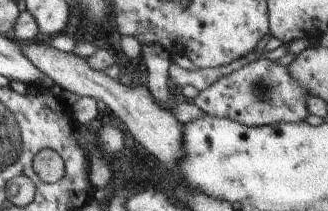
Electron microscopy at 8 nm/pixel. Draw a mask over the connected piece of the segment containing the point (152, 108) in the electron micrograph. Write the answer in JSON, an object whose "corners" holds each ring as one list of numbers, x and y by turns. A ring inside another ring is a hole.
{"corners":[[32,41,18,42,20,54,37,70,43,74,45,80,54,83,61,90,73,93,77,98,89,97,103,102,114,115,121,121,121,126,126,130,130,140,147,150,159,163,163,163,170,171,174,172,176,160,180,157,180,124,165,110,150,94,145,85,127,88,117,80,113,80,104,71,93,69,85,58,79,58,72,53,60,52,49,46,47,42]]}

